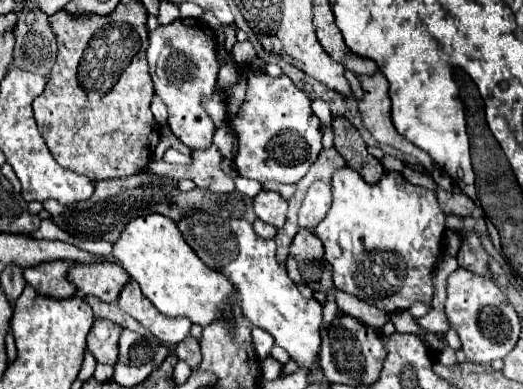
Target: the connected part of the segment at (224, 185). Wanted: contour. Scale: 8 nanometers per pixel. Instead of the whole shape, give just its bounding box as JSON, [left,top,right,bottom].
[146,145,235,193]

